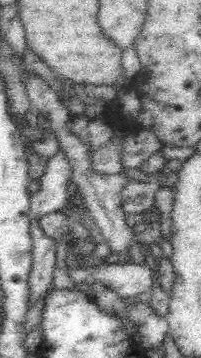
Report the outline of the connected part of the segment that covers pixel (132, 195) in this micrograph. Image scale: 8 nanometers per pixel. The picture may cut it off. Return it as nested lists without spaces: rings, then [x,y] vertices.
[[[150,175],[148,182],[127,179],[122,188],[121,205],[125,214],[143,213],[153,207],[155,192],[159,190],[156,176]]]

